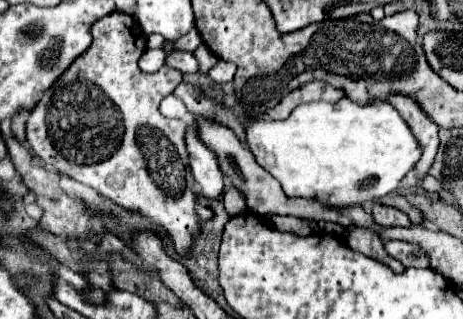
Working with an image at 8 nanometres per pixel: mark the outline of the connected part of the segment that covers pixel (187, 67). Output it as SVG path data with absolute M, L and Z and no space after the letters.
M168 39L164 41L162 49L164 49L164 53L166 53L166 61L164 61L164 63L166 63L168 67L180 69L182 73L194 73L194 71L198 71L198 63L196 63L196 59L194 59L192 53L188 53L188 51L178 51L178 49L174 47L174 43L170 43Z

